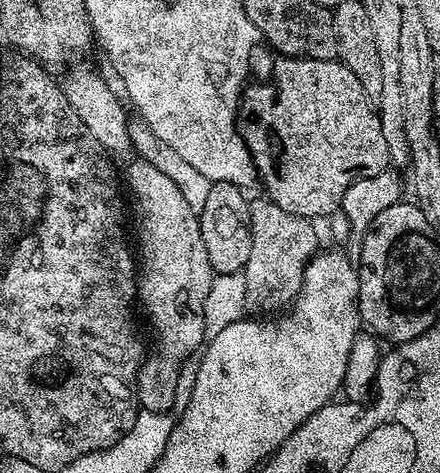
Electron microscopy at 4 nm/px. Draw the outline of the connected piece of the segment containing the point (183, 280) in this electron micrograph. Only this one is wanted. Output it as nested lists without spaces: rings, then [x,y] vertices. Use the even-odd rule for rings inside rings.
[[[135,160],[128,168],[127,174],[125,170],[125,186],[130,197],[131,194],[135,197],[135,210],[139,213],[137,262],[141,267],[141,277],[137,282],[137,298],[141,303],[141,310],[143,306],[152,328],[155,329],[155,338],[159,341],[160,350],[160,354],[148,353],[144,357],[143,366],[135,378],[135,397],[139,399],[142,409],[166,414],[176,409],[177,380],[183,363],[205,342],[205,300],[209,296],[213,271],[209,264],[209,252],[205,252],[205,240],[201,240],[199,215],[189,206],[185,196],[181,196],[181,188],[177,188],[177,184],[173,184],[173,180],[165,176],[165,172],[153,168],[151,162]]]

